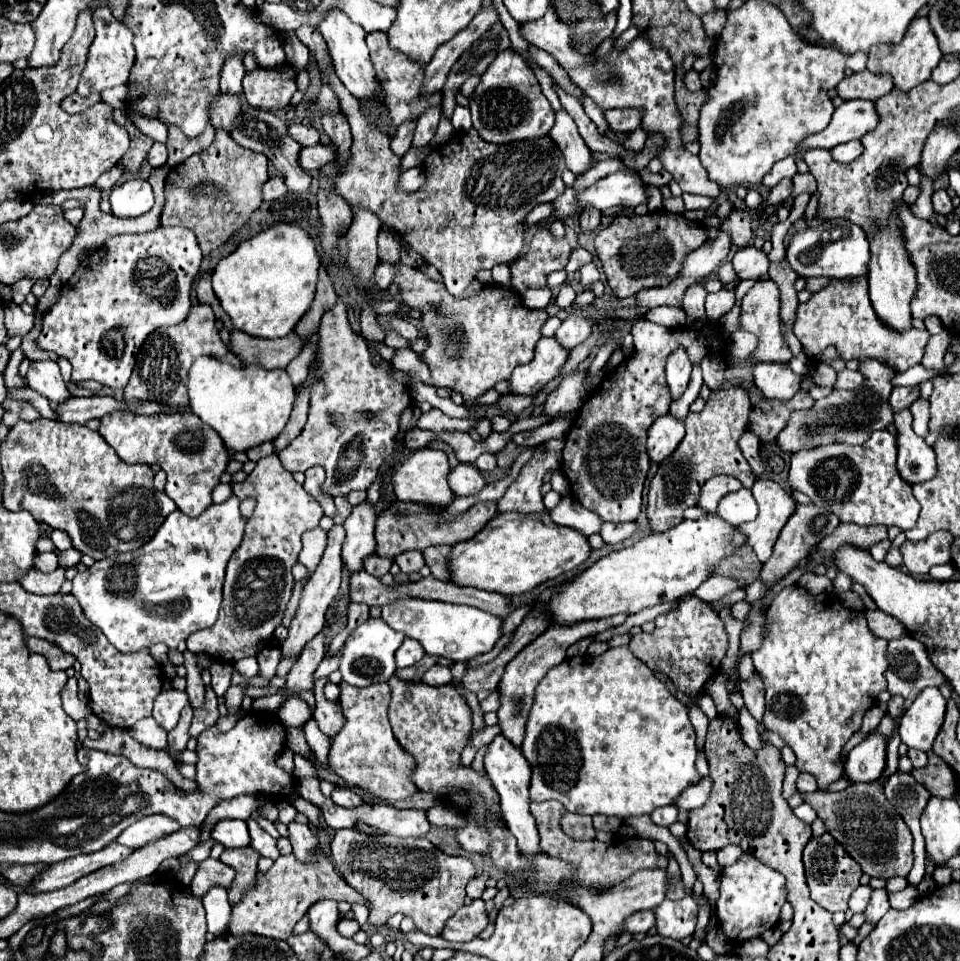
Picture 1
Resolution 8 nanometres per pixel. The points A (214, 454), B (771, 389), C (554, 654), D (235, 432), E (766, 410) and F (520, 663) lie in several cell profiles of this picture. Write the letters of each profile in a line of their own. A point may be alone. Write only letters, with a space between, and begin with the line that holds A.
A
B
C F
D
E

